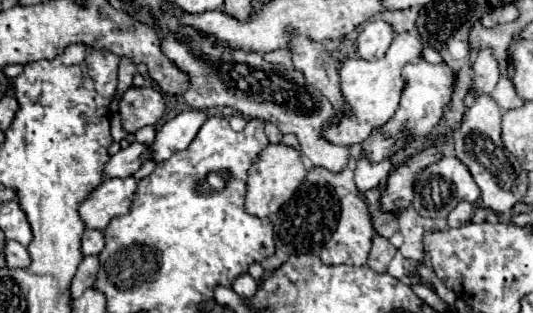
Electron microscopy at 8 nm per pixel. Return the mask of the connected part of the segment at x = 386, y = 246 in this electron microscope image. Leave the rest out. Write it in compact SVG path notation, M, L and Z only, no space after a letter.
M374 237L372 241L372 251L368 255L366 265L378 273L386 273L388 271L388 263L392 261L392 257L396 255L396 249L390 245L388 239L384 237Z

